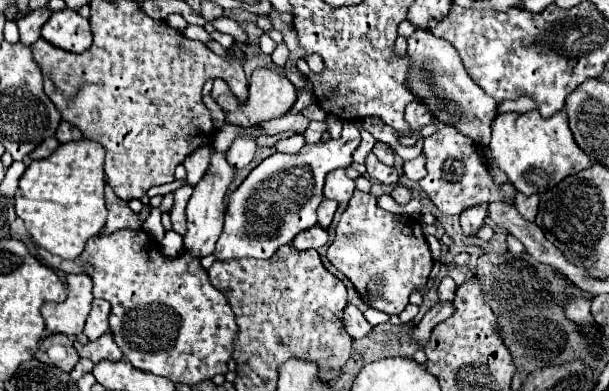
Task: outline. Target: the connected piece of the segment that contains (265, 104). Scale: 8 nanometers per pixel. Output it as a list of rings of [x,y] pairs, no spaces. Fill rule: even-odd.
[[[256,69],[252,73],[250,79],[250,91],[248,91],[248,101],[240,103],[234,101],[234,97],[230,95],[228,87],[222,81],[214,81],[214,89],[212,89],[212,98],[225,112],[225,123],[242,127],[252,127],[258,125],[262,121],[270,121],[274,117],[282,117],[286,115],[292,105],[296,103],[296,87],[280,73],[270,71],[270,69]]]

